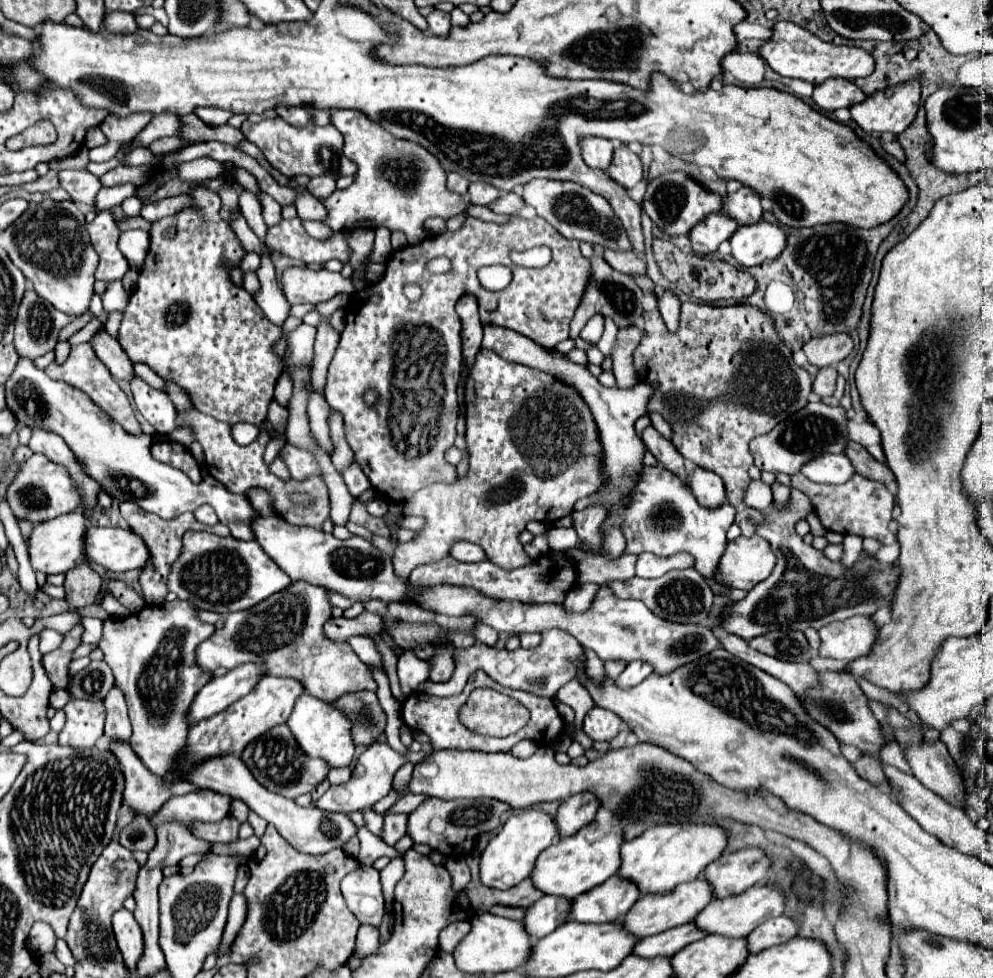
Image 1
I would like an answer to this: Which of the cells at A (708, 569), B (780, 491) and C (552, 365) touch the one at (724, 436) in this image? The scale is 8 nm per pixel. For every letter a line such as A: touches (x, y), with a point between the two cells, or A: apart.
A: touches (731, 504)
B: apart
C: touches (651, 395)

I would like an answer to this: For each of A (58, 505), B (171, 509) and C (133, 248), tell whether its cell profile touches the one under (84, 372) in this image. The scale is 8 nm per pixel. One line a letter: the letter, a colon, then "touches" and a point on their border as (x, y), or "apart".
A: apart
B: touches (93, 402)
C: apart

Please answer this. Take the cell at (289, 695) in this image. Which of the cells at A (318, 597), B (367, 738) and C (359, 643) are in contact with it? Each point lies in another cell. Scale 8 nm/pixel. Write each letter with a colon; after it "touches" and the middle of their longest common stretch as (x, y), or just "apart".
A: touches (291, 678)
B: apart
C: apart

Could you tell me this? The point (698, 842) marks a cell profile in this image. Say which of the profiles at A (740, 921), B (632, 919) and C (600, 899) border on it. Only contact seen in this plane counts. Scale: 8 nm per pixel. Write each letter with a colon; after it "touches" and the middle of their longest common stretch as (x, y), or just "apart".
A: apart
B: touches (672, 888)
C: touches (632, 881)

